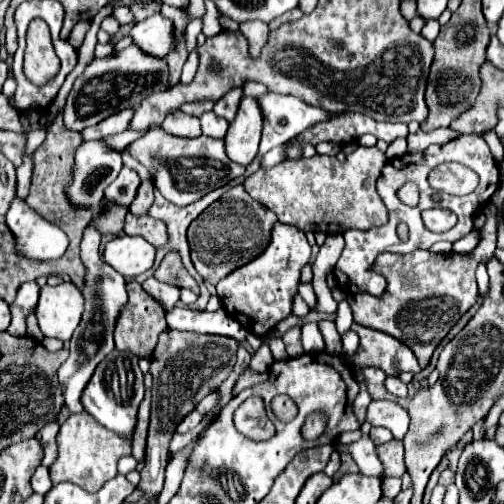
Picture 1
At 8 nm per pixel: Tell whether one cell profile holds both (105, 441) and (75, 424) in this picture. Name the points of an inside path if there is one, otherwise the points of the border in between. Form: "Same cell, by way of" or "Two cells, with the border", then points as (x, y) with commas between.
Same cell, by way of (76, 442)

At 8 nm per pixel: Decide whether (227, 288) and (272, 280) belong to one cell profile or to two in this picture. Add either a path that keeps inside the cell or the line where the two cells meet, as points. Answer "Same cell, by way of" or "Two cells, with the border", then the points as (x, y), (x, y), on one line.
Same cell, by way of (249, 287)

